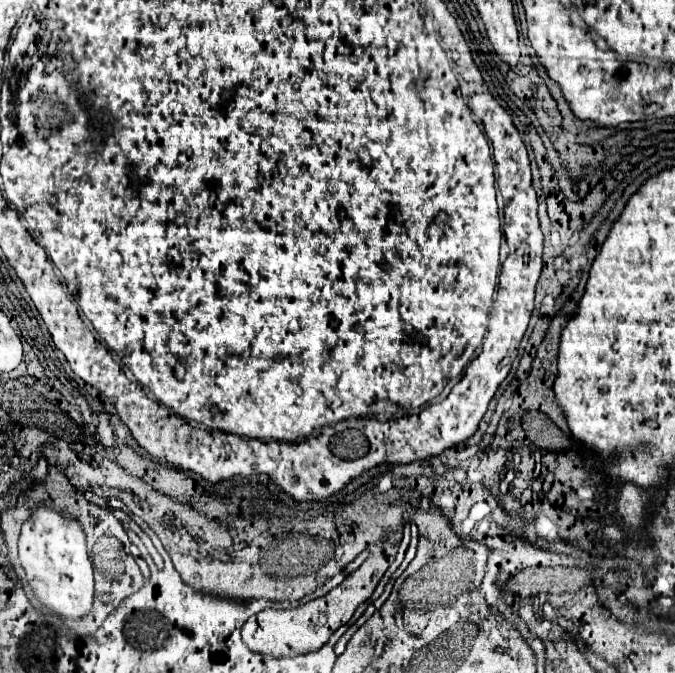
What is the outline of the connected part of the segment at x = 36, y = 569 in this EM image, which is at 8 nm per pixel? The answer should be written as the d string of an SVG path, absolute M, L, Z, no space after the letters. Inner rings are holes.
M40 506L24 524L18 542L20 560L28 584L44 606L66 620L80 620L92 610L94 578L92 562L86 550L86 534L78 518Z

